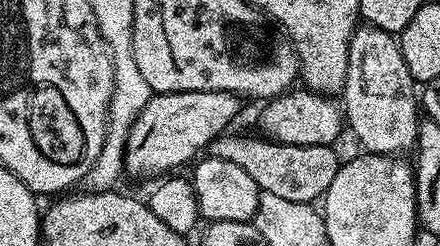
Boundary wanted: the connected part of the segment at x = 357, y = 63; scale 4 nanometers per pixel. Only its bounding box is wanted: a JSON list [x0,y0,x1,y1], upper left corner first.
[341,24,421,156]

